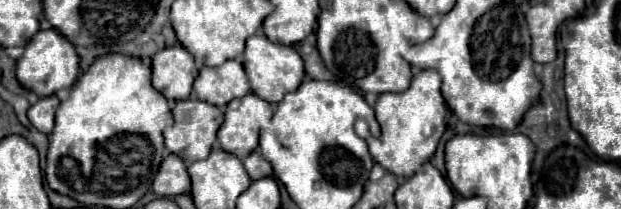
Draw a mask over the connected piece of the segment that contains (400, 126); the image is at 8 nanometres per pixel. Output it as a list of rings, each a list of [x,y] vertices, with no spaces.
[[[423,70],[413,76],[405,92],[381,94],[375,104],[375,116],[381,126],[379,140],[369,142],[369,152],[377,164],[399,178],[409,178],[435,154],[439,138],[445,132],[447,104],[441,96],[441,76],[437,70]]]

